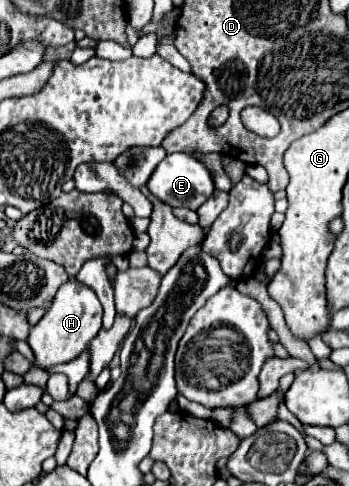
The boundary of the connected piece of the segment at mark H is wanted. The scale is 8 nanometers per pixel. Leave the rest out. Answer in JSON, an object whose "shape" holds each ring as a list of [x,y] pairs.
{"shape":[[[67,281],[63,287],[59,287],[51,309],[41,317],[41,321],[31,329],[27,337],[27,343],[35,355],[33,367],[47,371],[55,365],[77,359],[101,329],[101,315],[103,315],[101,303],[87,285],[79,281]]]}

